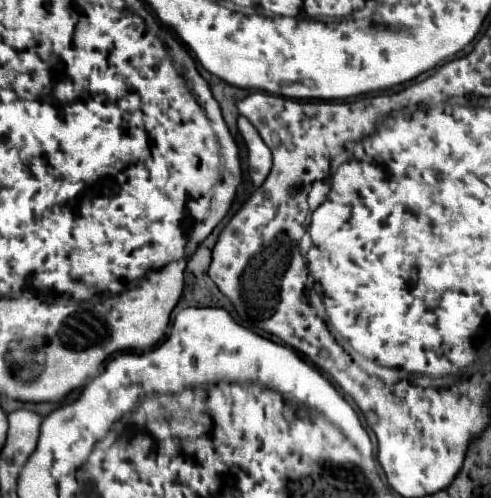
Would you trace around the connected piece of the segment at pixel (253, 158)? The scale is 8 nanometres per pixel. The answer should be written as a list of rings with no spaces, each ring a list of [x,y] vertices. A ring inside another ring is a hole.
[[[244,116],[238,118],[238,132],[244,138],[246,148],[248,148],[248,176],[252,180],[254,188],[258,188],[266,180],[266,176],[270,174],[270,168],[272,168],[270,148],[262,142],[256,128]]]

